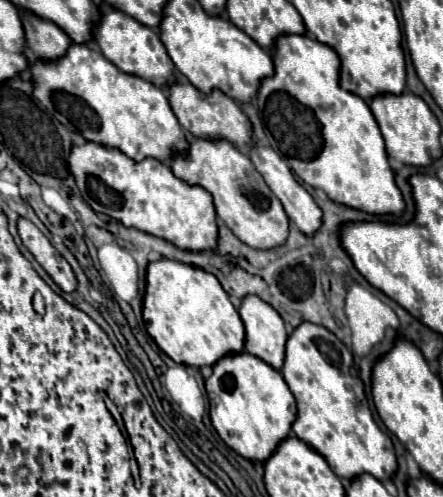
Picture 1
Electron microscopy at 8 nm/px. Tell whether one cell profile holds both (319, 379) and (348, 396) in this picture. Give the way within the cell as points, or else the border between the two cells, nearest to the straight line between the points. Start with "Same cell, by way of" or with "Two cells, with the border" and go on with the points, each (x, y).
Same cell, by way of (334, 386)

